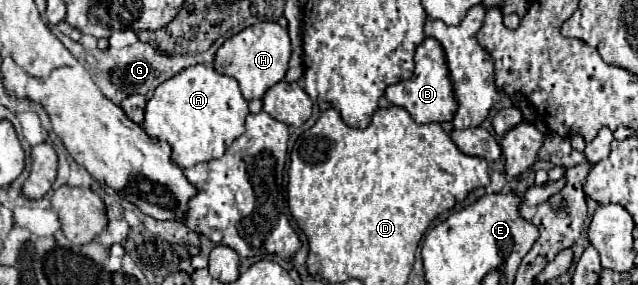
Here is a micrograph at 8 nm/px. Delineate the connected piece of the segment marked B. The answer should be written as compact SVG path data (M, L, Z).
M424 38L424 42L416 48L414 60L416 60L414 74L404 82L388 86L384 90L384 96L392 104L406 108L416 122L424 124L424 122L452 120L452 114L456 112L456 100L452 98L452 84L448 78L448 66L440 42L436 42L436 38Z

